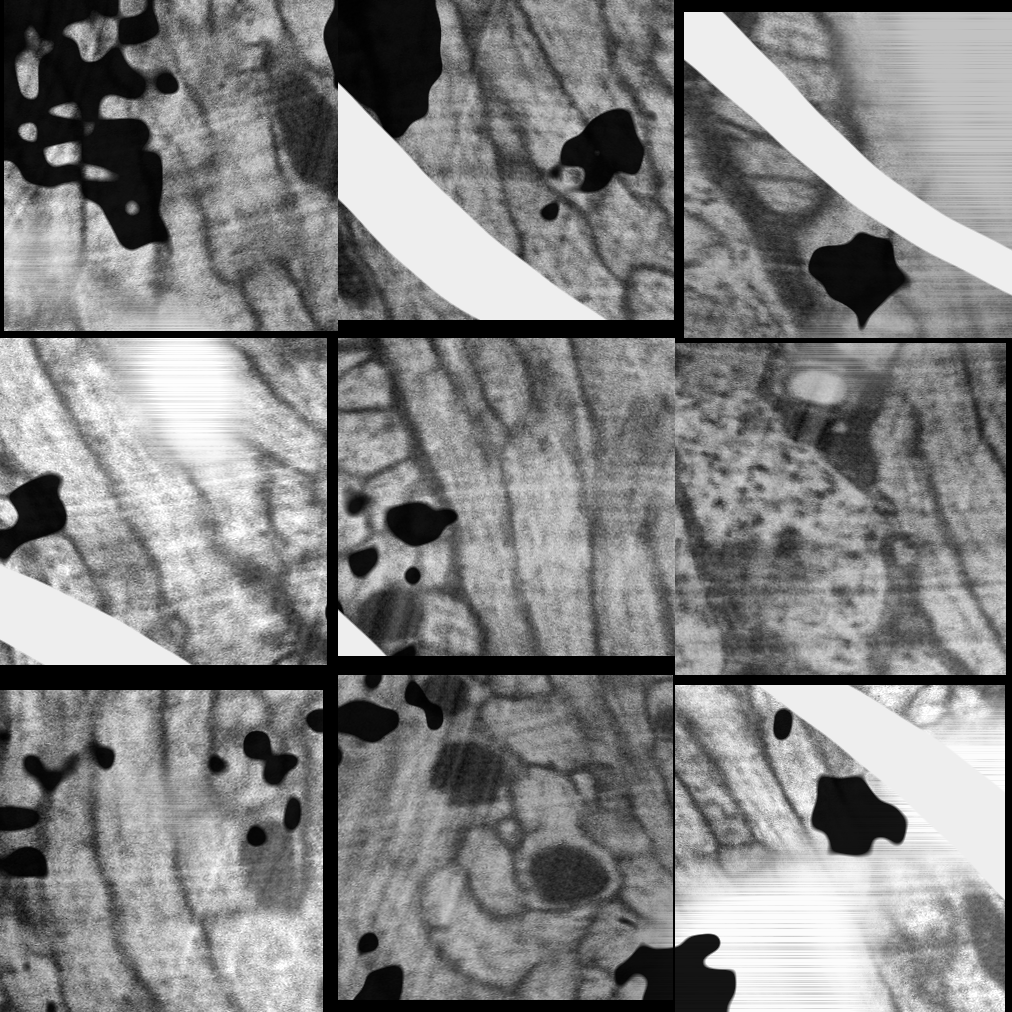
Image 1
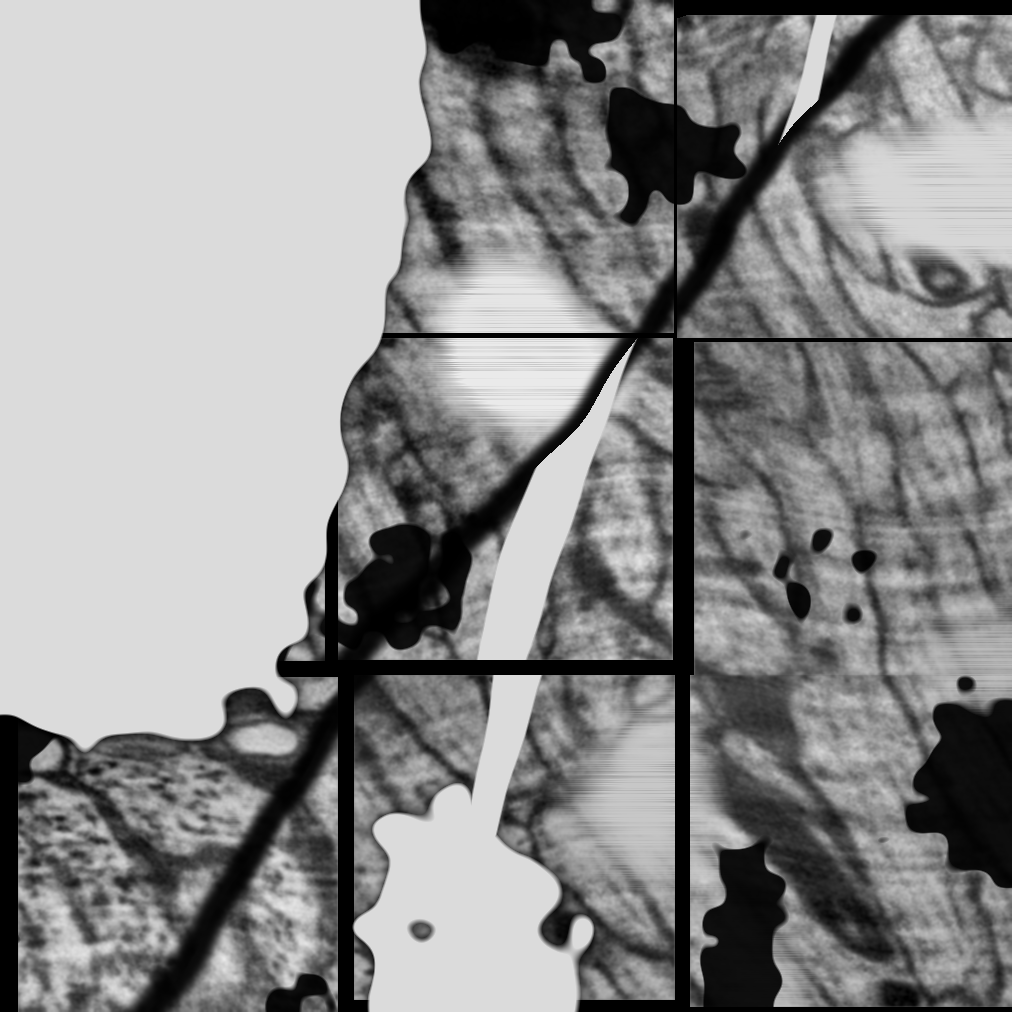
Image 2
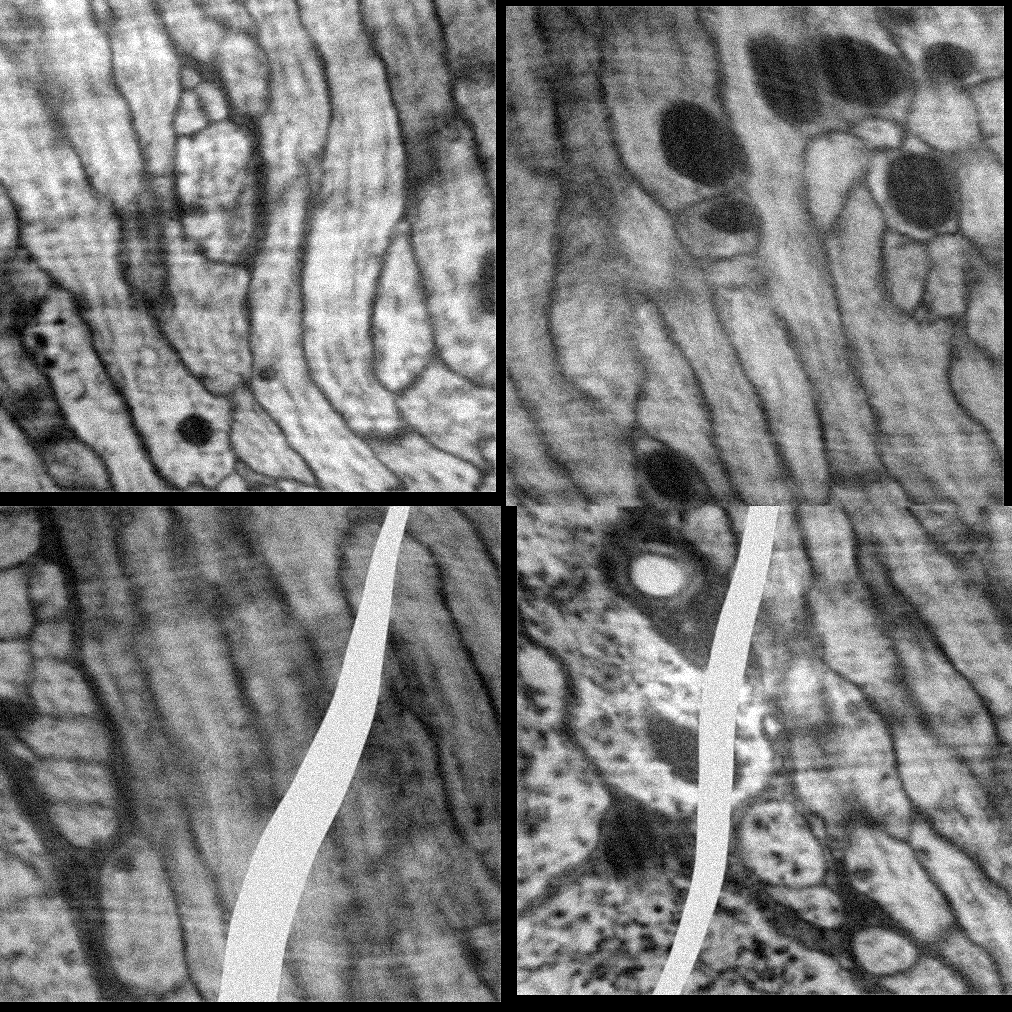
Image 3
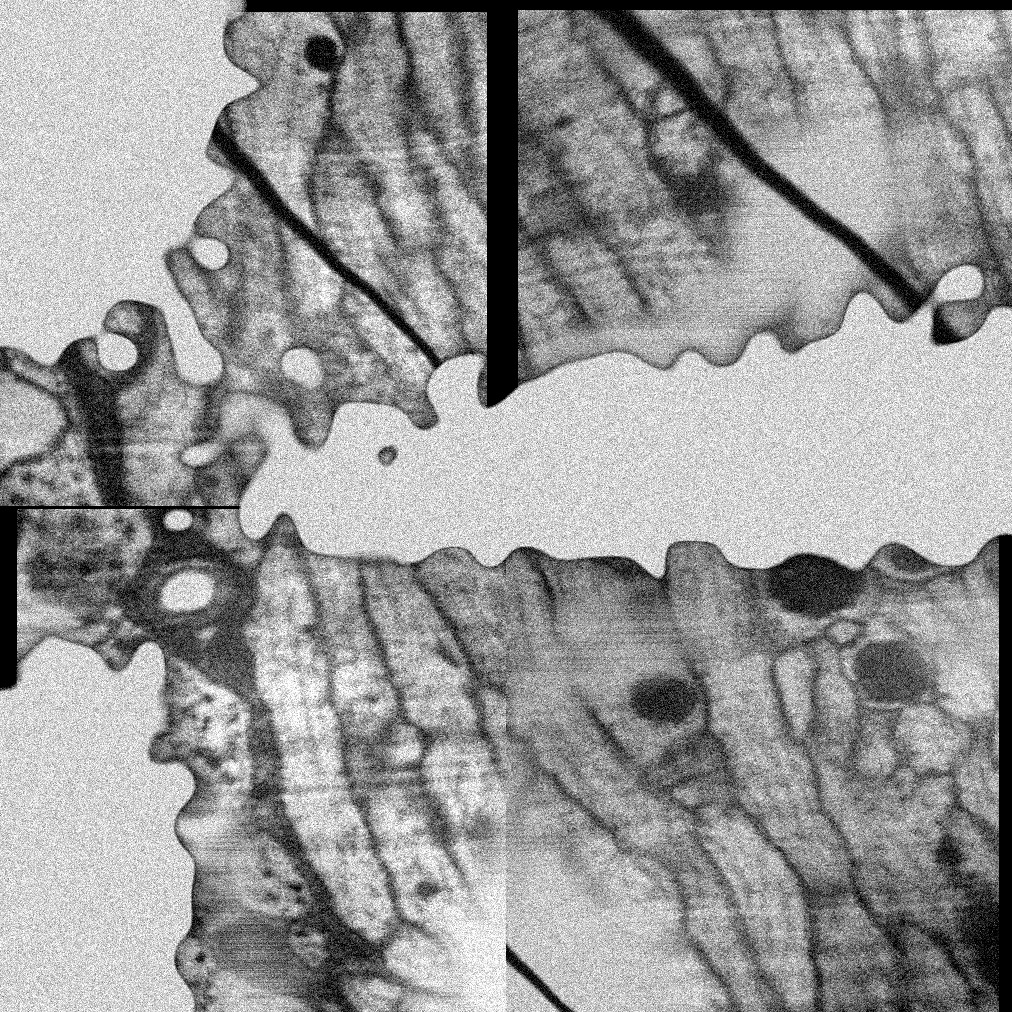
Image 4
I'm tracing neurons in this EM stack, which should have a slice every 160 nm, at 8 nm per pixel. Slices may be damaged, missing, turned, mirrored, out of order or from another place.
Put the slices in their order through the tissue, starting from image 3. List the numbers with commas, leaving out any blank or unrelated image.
3, 4, 1, 2

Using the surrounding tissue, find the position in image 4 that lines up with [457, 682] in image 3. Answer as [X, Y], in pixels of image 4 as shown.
[375, 261]

